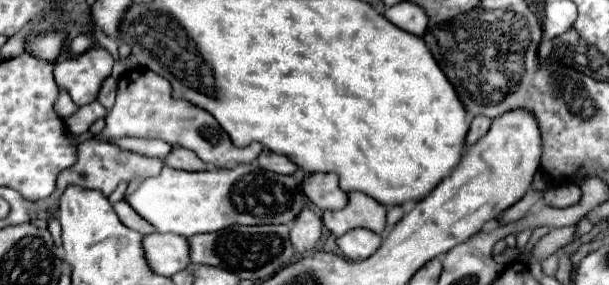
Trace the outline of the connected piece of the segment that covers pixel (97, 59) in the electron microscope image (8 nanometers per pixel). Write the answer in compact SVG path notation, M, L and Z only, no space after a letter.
M91 49L79 57L63 59L55 65L55 81L59 87L69 89L75 105L95 101L97 91L105 77L111 75L113 57L105 49Z

